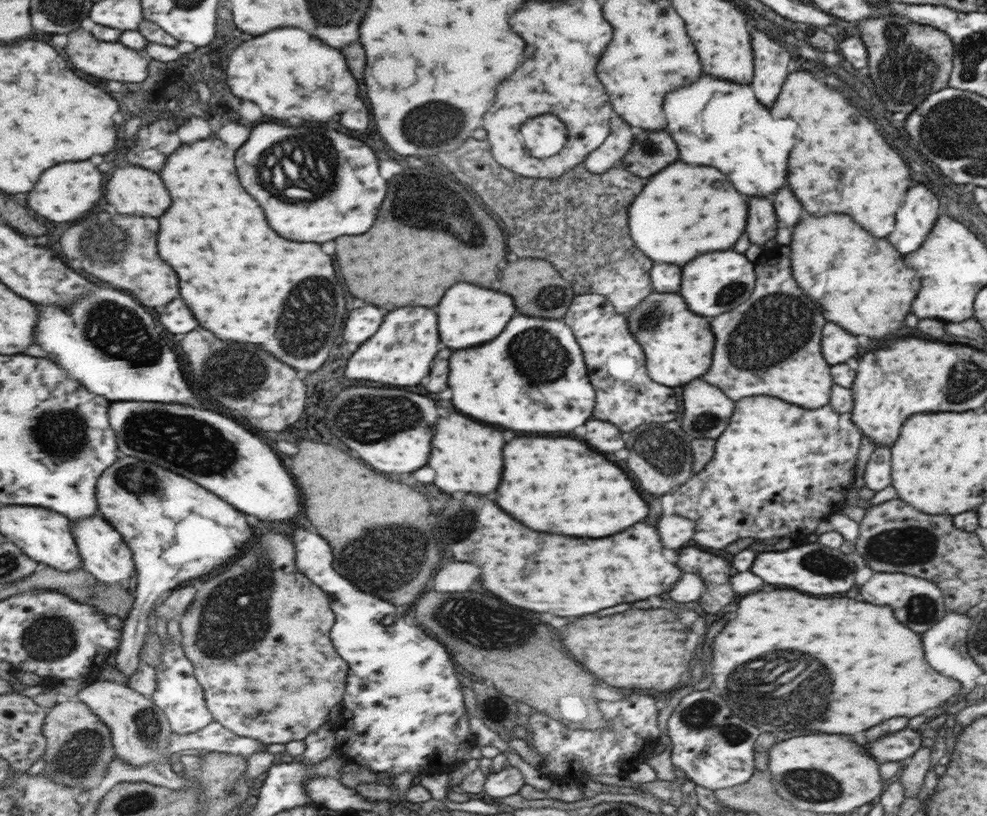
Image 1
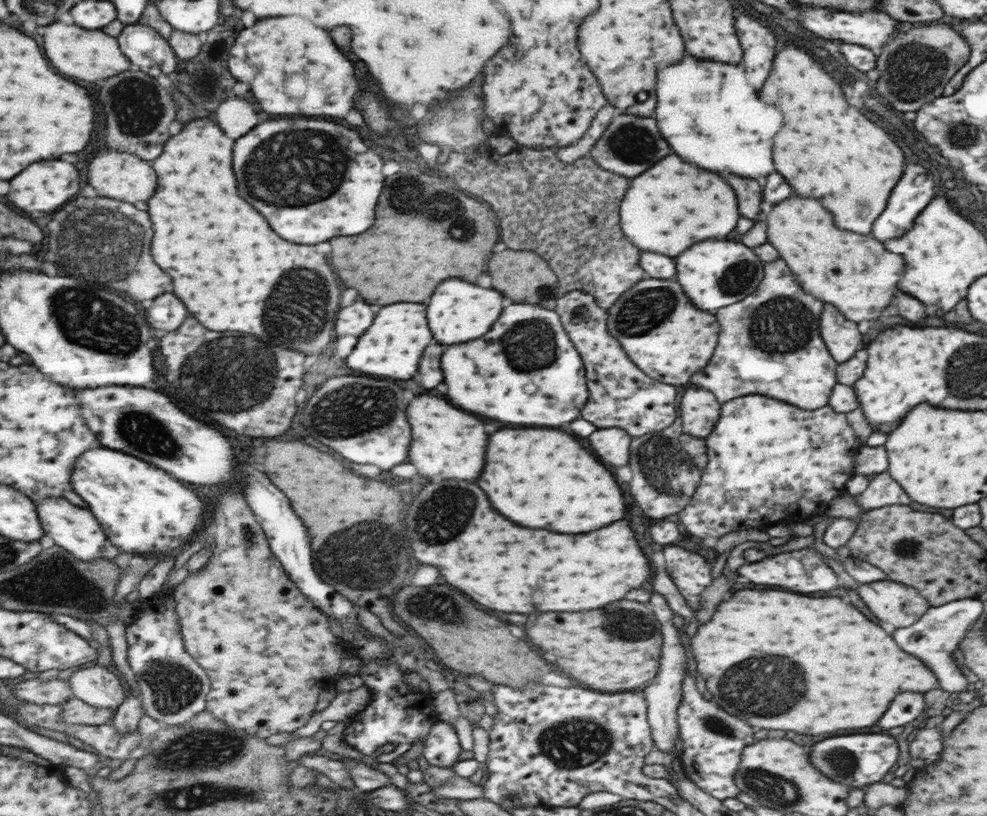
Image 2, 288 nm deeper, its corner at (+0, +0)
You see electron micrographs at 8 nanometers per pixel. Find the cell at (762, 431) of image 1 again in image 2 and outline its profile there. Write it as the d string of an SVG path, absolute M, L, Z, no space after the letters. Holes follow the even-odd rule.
M751 394L749 398L733 398L733 402L725 402L725 414L721 414L721 422L717 422L717 430L713 430L713 438L705 438L705 444L707 444L707 466L703 468L703 474L701 474L701 480L699 480L699 486L697 486L693 498L689 500L685 510L681 510L681 514L677 514L683 536L689 536L689 538L701 540L701 542L707 538L719 540L723 534L753 530L753 528L767 532L771 528L771 524L775 524L775 522L781 522L783 526L795 526L797 516L817 516L817 508L821 504L827 504L831 498L839 496L845 480L849 480L849 476L853 474L851 472L851 468L855 468L853 456L857 456L855 452L859 448L859 442L855 440L853 428L849 426L845 414L833 412L833 408L829 408L829 406L823 406L821 410L799 410L785 402L777 402L773 398L765 398L765 396L757 396L757 394ZM749 498L751 498L751 502L755 500L755 504L759 504L761 508L749 508L749 504L745 508L745 502L749 502Z

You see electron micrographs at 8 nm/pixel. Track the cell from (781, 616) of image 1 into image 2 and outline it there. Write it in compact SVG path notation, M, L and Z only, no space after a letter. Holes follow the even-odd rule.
M739 590L727 602L721 602L715 608L713 620L709 620L709 622L705 622L705 626L701 624L697 628L695 636L689 640L689 646L691 646L695 664L697 664L697 672L703 676L707 690L713 694L711 702L717 704L719 708L723 708L725 712L729 712L731 716L745 720L749 726L767 728L767 730L791 730L797 734L817 736L817 734L825 734L825 732L831 734L837 730L867 728L867 726L873 726L881 718L881 714L887 710L887 706L899 692L925 694L931 688L939 688L939 680L937 680L937 676L933 676L931 670L927 670L915 656L899 650L895 646L893 638L885 630L881 630L877 624L869 622L861 612L857 612L853 606L841 602L839 598L807 598L807 596L799 596L799 594L785 594L781 590Z

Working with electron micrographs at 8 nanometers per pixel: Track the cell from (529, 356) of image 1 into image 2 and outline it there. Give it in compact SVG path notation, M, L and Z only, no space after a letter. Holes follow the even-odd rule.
M511 304L505 306L505 314L501 314L501 322L493 326L493 334L485 334L485 338L477 338L477 342L447 346L441 354L447 400L465 412L517 426L555 428L579 418L579 412L587 400L583 376L585 366L573 342L563 332L559 320L561 318L557 318L557 312L535 304Z

